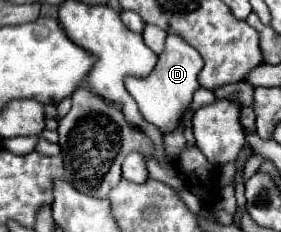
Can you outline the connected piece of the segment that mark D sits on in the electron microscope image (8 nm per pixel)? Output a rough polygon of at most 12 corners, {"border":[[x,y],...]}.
{"border":[[184,38],[148,78],[126,78],[142,118],[164,134],[192,102],[204,62]]}

